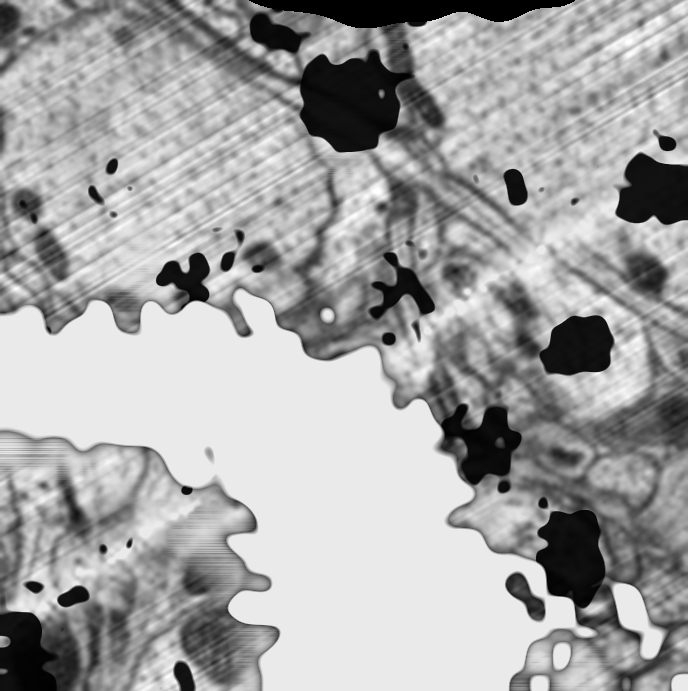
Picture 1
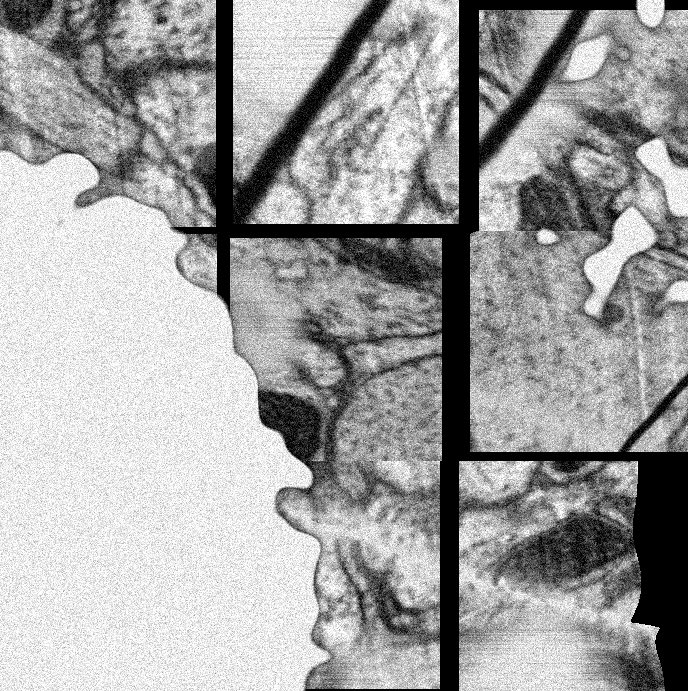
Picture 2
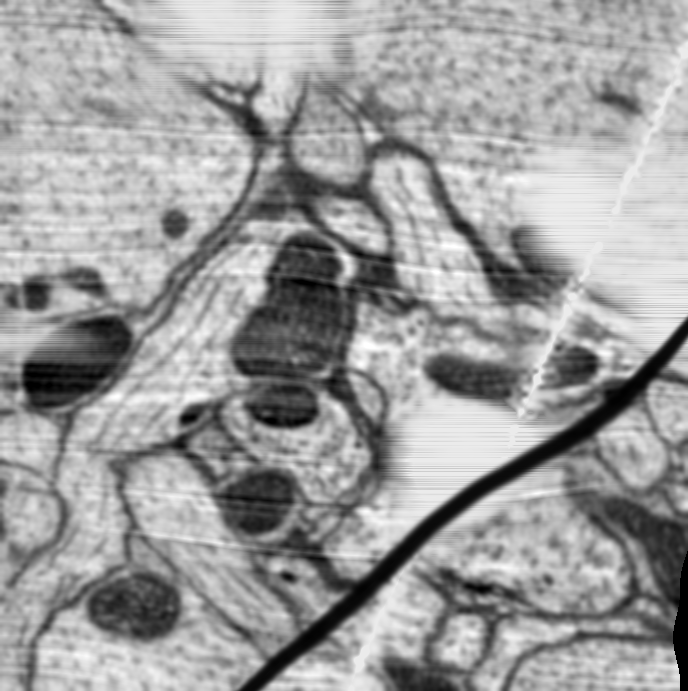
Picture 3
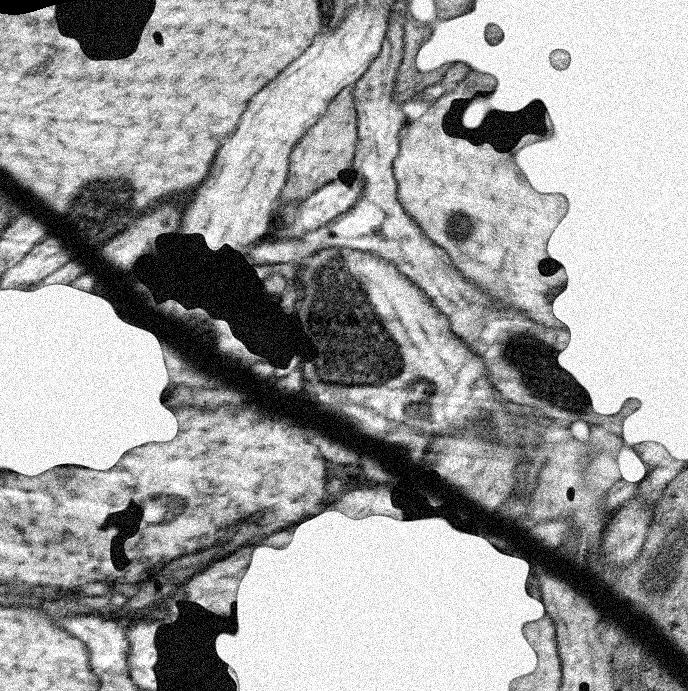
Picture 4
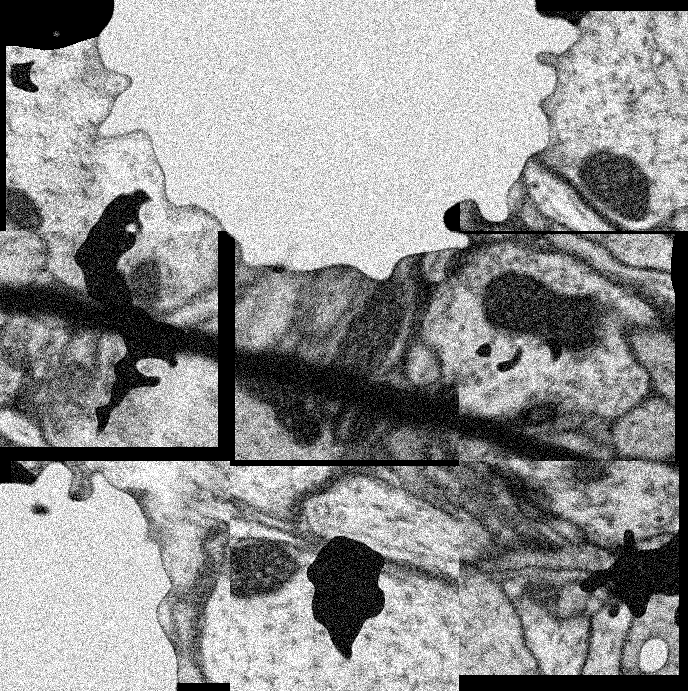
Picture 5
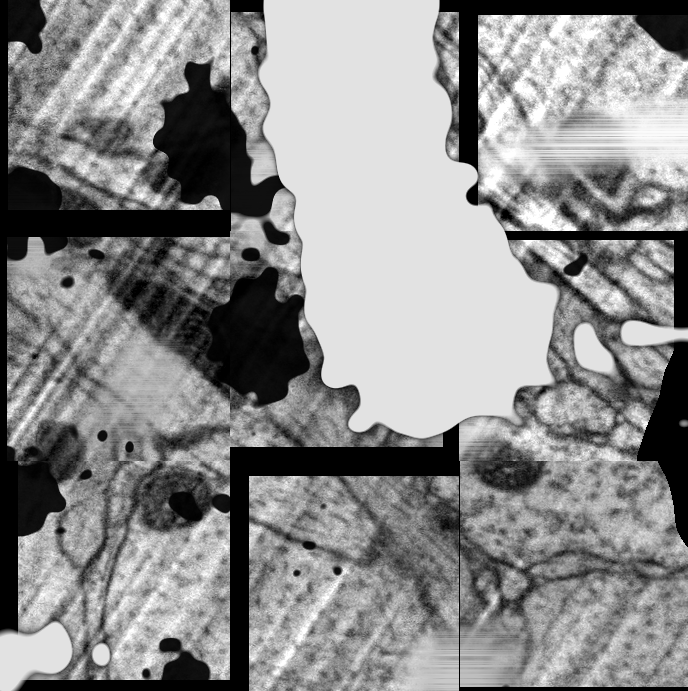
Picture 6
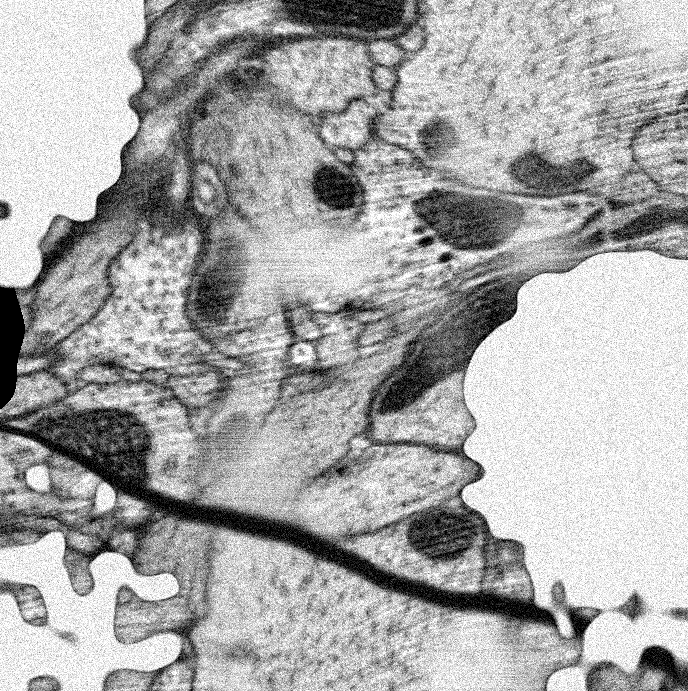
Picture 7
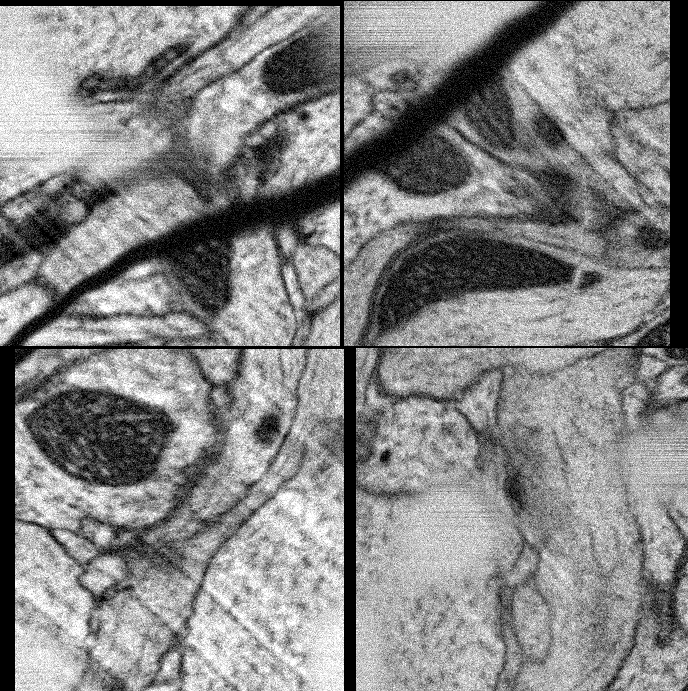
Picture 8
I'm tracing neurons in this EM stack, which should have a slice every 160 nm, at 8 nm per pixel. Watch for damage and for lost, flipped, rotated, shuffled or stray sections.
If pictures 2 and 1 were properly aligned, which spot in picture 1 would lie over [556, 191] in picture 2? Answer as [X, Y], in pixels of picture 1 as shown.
[398, 246]

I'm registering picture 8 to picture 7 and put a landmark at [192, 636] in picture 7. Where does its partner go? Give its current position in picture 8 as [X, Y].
[183, 638]

